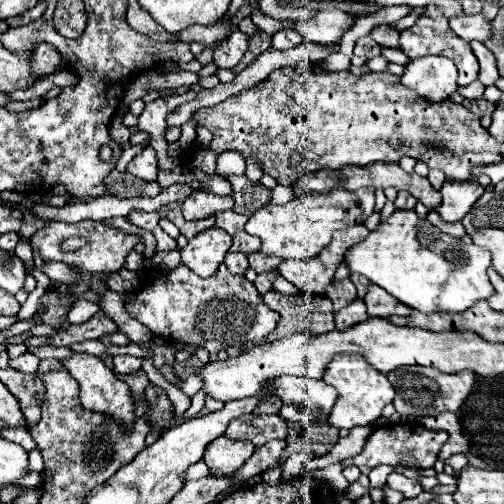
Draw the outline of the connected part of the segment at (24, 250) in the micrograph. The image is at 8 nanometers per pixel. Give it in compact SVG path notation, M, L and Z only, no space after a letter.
M20 238L15 248L14 253L23 261L26 268L27 275L31 275L30 269L32 265L34 265L32 252L33 250L30 246L30 242L25 241L22 238Z

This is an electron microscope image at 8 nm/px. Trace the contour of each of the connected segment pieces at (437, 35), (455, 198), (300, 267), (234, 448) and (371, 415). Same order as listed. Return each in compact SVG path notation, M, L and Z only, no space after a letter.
M440 15L440 17L424 17L420 19L412 29L404 31L400 37L400 49L406 53L408 59L418 59L418 57L426 57L426 55L444 55L450 57L456 67L458 67L458 83L460 85L470 85L476 77L478 77L478 63L476 57L468 45L468 41L458 39L456 33L452 33L448 21L454 15Z
M476 179L444 181L440 189L442 203L436 207L436 211L448 221L460 221L472 209L472 205L478 201L482 193L484 187Z
M356 225L344 231L336 231L334 239L330 241L328 247L324 247L320 255L308 261L306 259L304 261L284 259L280 261L278 271L284 279L294 283L298 289L312 293L312 295L324 295L324 289L332 281L334 271L344 261L346 249L350 249L360 239L364 239L364 235L368 235L366 225Z
M222 435L208 445L204 453L204 461L210 467L212 475L232 475L250 459L252 453L254 453L252 443L232 441Z
M336 355L332 363L328 363L324 371L324 383L332 385L338 391L338 399L328 415L328 423L336 429L352 429L356 425L372 425L380 419L384 405L392 403L394 399L394 387L374 367L368 367L360 359L360 355Z

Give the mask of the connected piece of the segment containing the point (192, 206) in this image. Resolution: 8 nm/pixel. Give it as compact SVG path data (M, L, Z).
M192 191L190 197L182 203L182 215L186 221L198 221L218 211L228 211L232 207L234 207L232 197L220 197L206 191Z

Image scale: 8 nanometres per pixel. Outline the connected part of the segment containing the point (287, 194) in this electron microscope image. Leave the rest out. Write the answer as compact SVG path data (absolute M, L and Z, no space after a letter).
M277 184L274 189L271 190L270 203L276 205L284 205L288 201L292 200L292 187L282 186Z

